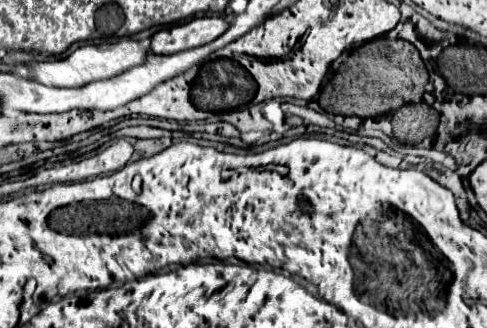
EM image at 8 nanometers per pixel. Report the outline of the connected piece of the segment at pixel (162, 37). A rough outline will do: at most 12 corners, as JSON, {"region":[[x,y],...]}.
{"region":[[193,19],[151,37],[153,55],[173,55],[211,43],[229,23]]}

